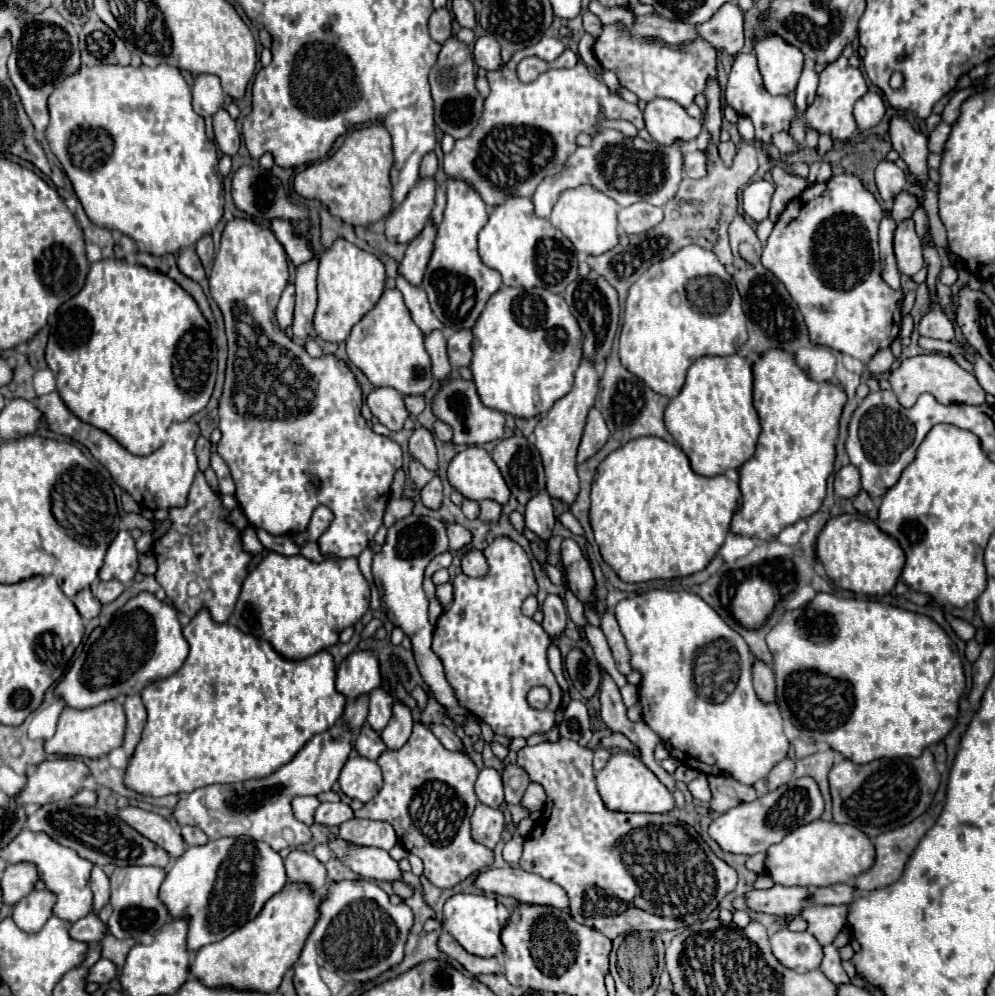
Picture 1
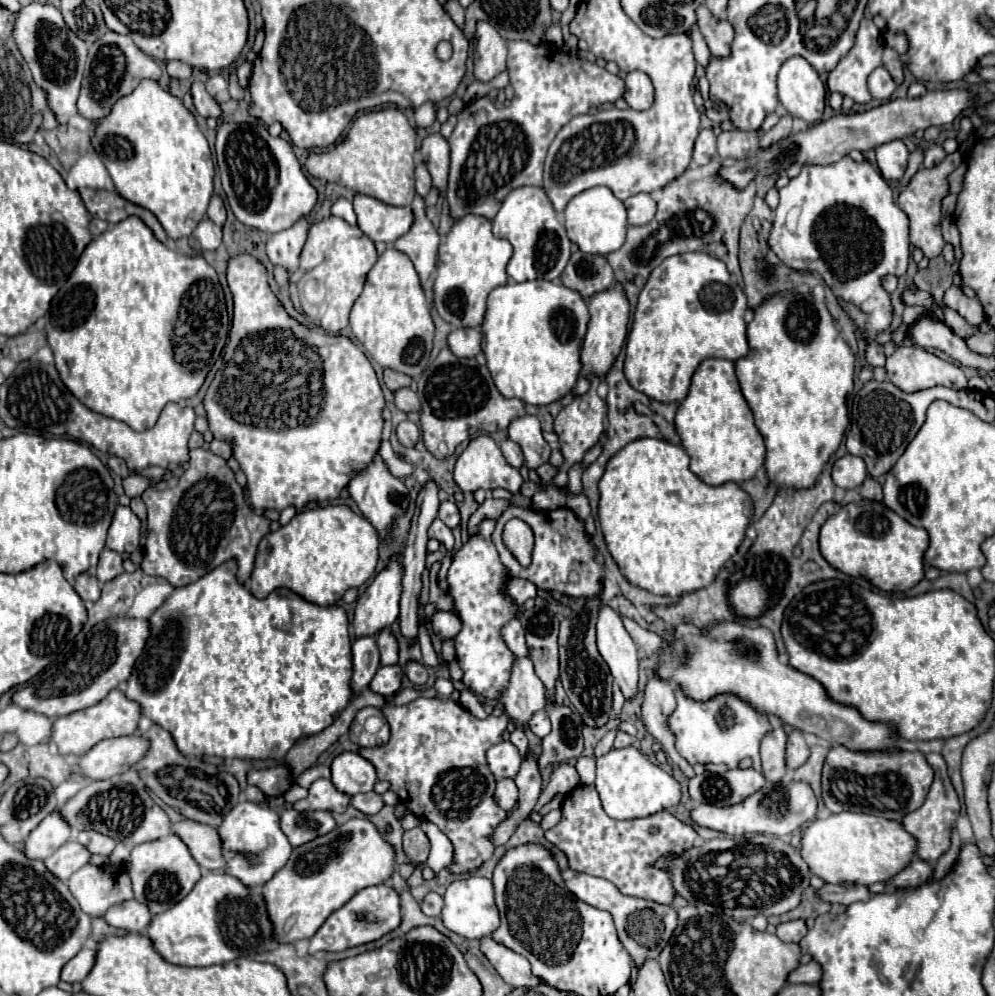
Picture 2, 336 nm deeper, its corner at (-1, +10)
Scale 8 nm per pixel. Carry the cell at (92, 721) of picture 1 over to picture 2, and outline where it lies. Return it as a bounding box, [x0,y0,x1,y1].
[51,689,141,757]

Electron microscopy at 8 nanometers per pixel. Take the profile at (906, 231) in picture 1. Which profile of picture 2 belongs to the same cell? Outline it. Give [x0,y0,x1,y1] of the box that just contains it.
[897,153,963,257]

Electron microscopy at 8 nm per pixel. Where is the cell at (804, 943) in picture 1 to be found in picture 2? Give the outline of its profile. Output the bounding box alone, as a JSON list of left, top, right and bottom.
[777,919,807,943]

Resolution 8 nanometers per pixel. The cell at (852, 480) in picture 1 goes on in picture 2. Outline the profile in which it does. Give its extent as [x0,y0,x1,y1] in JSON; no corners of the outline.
[833,455,867,489]

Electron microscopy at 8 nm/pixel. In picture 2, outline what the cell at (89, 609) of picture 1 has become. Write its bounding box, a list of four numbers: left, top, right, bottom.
[75,573,101,601]

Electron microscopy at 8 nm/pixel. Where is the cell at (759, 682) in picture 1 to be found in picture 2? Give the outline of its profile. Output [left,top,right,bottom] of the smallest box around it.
[761,725,787,783]

